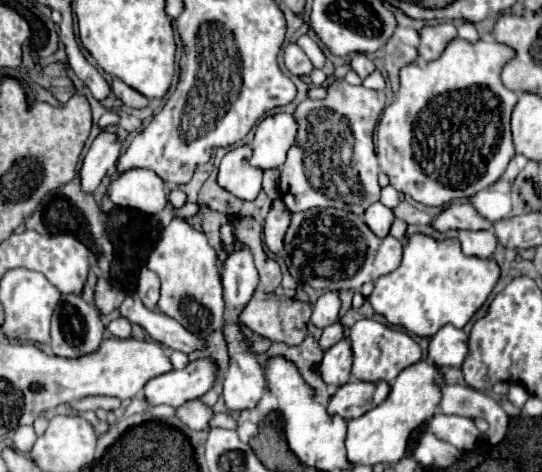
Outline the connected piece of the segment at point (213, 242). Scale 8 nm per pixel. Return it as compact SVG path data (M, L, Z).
M204 204L204 206L200 206L198 216L200 216L200 220L202 220L202 232L206 234L210 246L216 250L218 260L220 260L220 264L222 264L222 262L226 260L228 252L226 252L226 248L224 248L224 244L222 244L222 240L220 240L220 226L230 220L228 214L210 210L210 208Z

